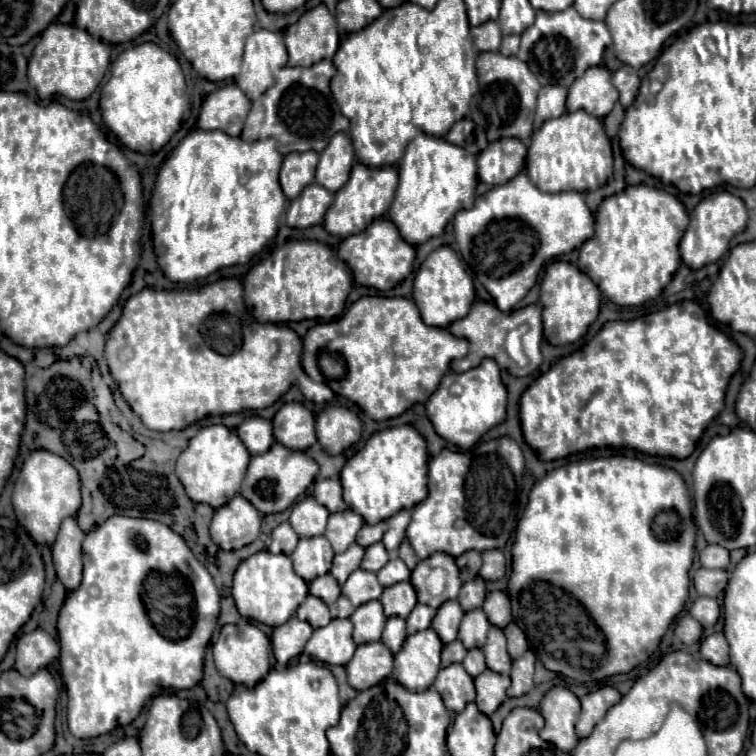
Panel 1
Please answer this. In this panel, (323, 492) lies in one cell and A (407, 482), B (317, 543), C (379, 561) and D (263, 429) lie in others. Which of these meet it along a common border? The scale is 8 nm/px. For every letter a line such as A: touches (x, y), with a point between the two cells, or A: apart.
A: touches (345, 502)
B: apart
C: apart
D: apart

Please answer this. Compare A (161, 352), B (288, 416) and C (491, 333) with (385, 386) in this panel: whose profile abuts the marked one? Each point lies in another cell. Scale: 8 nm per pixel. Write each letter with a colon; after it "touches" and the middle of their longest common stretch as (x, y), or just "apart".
A: touches (301, 356)
B: apart
C: touches (460, 336)

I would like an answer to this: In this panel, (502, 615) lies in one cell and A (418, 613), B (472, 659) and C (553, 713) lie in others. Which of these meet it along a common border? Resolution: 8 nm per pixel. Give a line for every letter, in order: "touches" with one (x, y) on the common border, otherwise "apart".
A: apart
B: apart
C: apart

